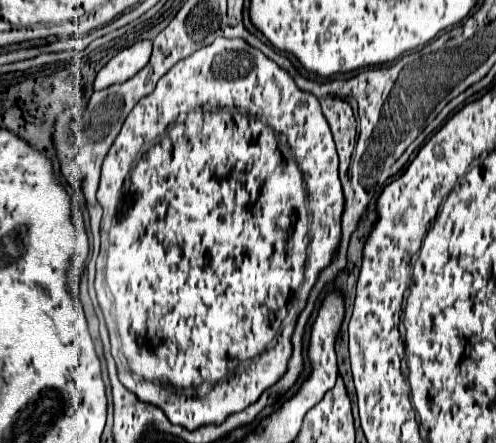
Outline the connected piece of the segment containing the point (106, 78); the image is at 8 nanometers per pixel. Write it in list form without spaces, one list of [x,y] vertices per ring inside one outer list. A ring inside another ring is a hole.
[[[143,40],[137,42],[125,50],[121,50],[115,58],[111,58],[95,76],[93,90],[103,90],[113,84],[121,84],[129,78],[133,78],[147,62],[151,56],[151,42]]]

